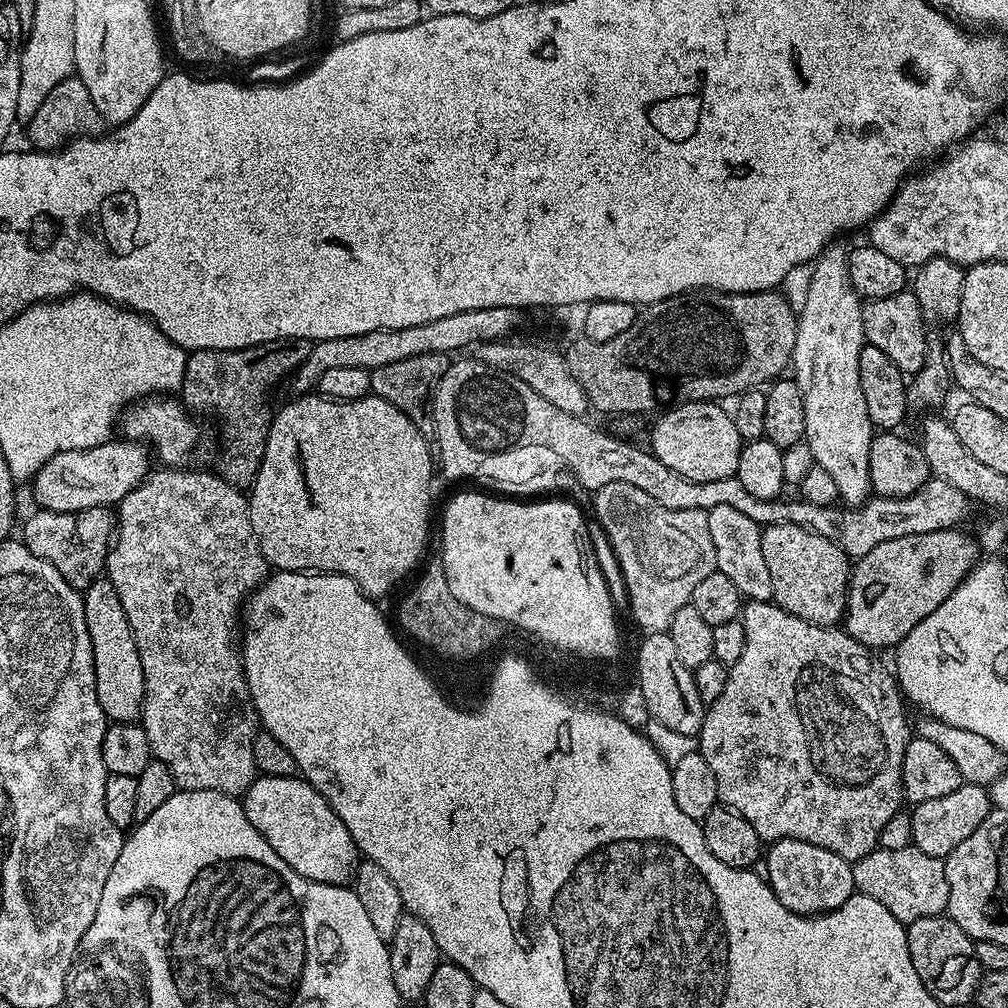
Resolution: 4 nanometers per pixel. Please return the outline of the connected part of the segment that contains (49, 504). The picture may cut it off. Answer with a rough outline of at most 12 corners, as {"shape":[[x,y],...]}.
{"shape":[[143,443],[54,454],[31,481],[41,509],[119,505],[149,475]]}

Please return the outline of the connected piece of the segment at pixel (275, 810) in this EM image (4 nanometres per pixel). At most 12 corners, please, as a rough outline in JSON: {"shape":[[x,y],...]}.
{"shape":[[257,775],[250,826],[302,878],[353,883],[354,838],[299,775]]}

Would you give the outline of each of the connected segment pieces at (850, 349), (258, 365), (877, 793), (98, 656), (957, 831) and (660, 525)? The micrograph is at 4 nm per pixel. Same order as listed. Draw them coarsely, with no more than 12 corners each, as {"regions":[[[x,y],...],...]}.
{"regions":[[[847,247],[811,265],[791,371],[803,443],[840,500],[869,499],[862,298]],[[278,339],[189,355],[185,409],[224,420],[214,468],[255,480],[272,387],[300,367]],[[742,608],[698,750],[761,841],[849,862],[901,811],[895,675]],[[107,578],[83,589],[96,693],[109,721],[144,711],[138,646]],[[983,784],[911,809],[912,844],[948,856],[993,812]],[[595,489],[630,616],[667,632],[716,571],[702,510]]]}

